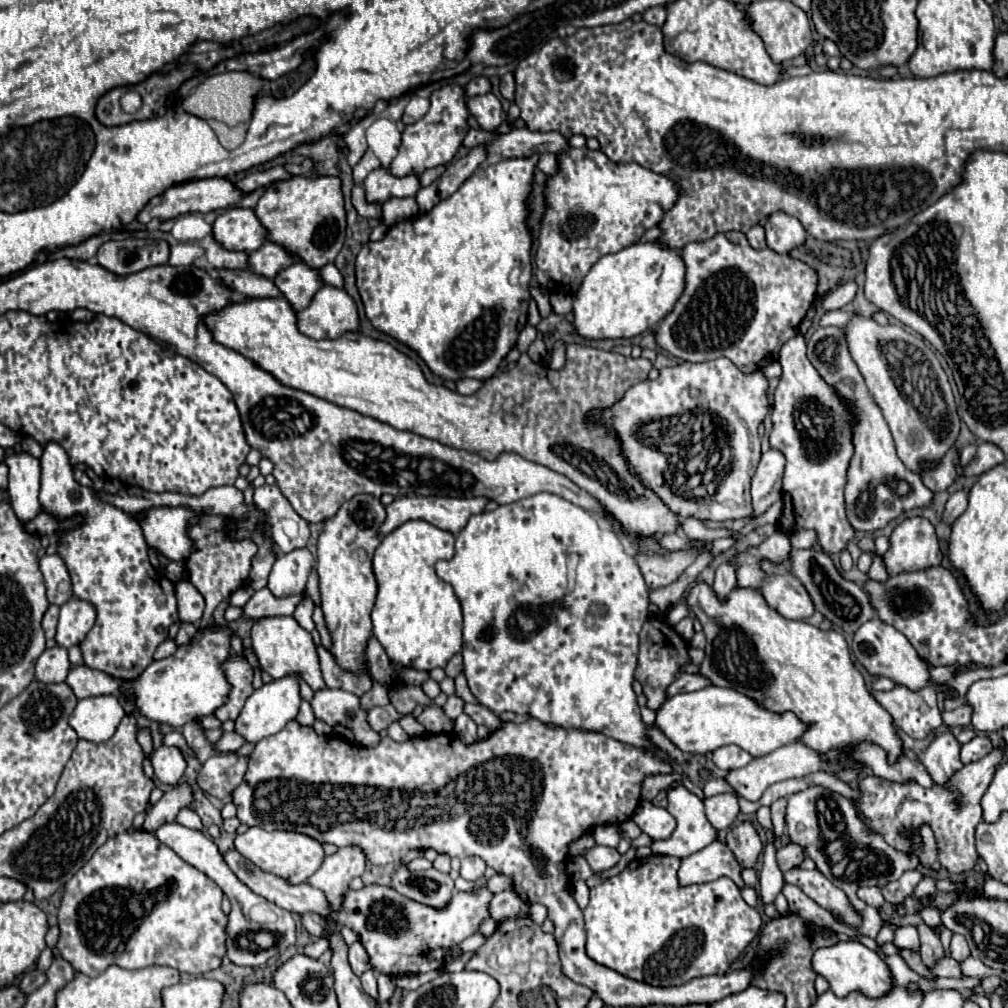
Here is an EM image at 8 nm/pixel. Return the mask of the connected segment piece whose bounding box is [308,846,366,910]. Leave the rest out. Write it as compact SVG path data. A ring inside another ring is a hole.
M346 846L340 848L336 854L326 856L322 866L308 878L308 882L314 888L320 888L332 908L336 910L342 902L344 892L348 890L348 884L352 878L362 876L366 868L366 852L362 852L362 848L358 846Z

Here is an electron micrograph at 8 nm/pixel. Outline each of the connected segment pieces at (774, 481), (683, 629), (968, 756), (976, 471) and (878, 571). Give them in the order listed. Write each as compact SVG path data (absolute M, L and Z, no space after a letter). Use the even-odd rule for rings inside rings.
M768 450L762 454L758 470L752 478L752 516L764 514L782 492L782 470L784 470L784 456L778 450Z
M686 616L684 620L680 620L680 622L674 626L674 630L676 630L686 642L690 642L692 636L694 636L694 620L692 620L690 616Z
M978 734L978 736L972 738L968 744L962 746L962 762L964 762L964 764L976 762L976 760L980 760L982 756L986 756L990 750L992 750L990 738Z
M980 442L974 460L962 468L962 474L964 476L980 476L982 472L988 472L990 468L1002 464L1004 460L1006 460L1006 456L998 446L988 444L988 442Z
M874 556L874 562L872 562L870 572L868 572L868 578L874 580L874 582L886 582L888 580L888 574L886 574L886 568L884 568L880 556Z

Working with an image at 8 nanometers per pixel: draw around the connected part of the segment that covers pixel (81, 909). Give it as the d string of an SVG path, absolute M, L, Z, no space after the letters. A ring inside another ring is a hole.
M144 830L122 832L108 838L94 856L68 880L58 912L60 940L58 952L72 968L86 976L98 976L108 966L146 968L152 964L174 966L180 972L202 976L216 970L226 952L226 914L220 908L224 892L204 872L184 862L174 850L158 842L158 838Z

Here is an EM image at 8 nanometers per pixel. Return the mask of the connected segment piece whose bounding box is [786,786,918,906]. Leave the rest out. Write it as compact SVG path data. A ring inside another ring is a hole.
M810 786L804 792L788 796L786 832L794 844L802 844L806 858L814 860L816 868L834 886L846 892L854 906L858 904L856 890L860 886L886 886L888 882L898 880L906 870L918 866L918 856L890 848L878 832L866 832L866 824L858 820L852 802L824 786Z

